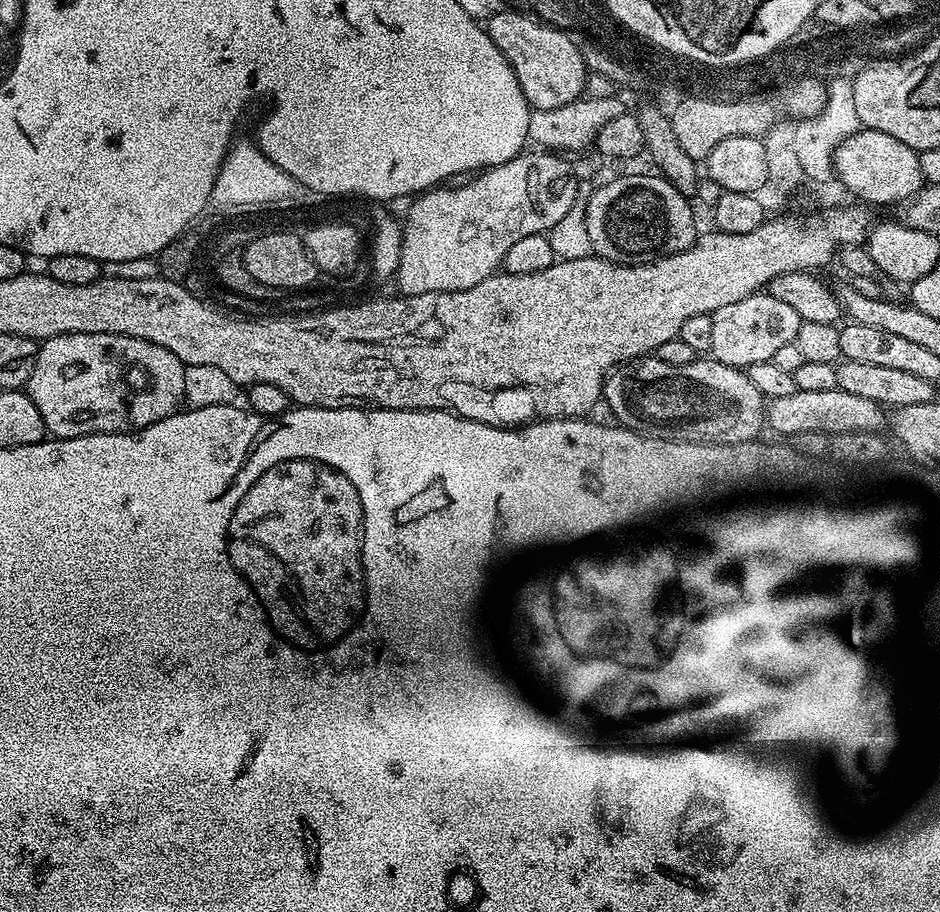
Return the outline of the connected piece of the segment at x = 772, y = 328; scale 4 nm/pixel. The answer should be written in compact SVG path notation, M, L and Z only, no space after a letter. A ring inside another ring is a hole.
M764 290L722 306L717 312L711 313L711 317L714 322L710 342L711 359L742 369L747 369L748 365L754 362L773 359L783 345L795 341L801 322L794 306L769 296Z

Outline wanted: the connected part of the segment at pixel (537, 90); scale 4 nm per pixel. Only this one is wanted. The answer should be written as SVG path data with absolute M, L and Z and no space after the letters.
M501 10L498 14L494 14L486 21L486 31L494 46L502 50L506 62L510 62L518 78L518 86L522 86L522 94L528 99L529 109L558 110L558 106L566 106L570 102L581 99L585 95L584 79L587 78L589 71L584 66L579 43L576 40L572 41L573 37L563 28L555 28L551 24L544 23L527 11L517 11Z

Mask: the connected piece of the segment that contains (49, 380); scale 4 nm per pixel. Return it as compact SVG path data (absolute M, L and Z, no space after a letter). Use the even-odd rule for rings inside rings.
M62 334L37 347L34 370L26 385L28 397L38 406L47 435L57 440L93 436L99 432L137 432L171 416L184 399L185 365L170 350L142 338L122 334Z

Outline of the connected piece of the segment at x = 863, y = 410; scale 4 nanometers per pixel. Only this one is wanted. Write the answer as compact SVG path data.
M841 388L796 390L794 394L785 394L767 401L766 424L774 431L789 436L802 430L823 430L829 434L858 428L880 430L885 427L886 412L878 402L872 402L870 398L862 398L859 394L850 394Z

